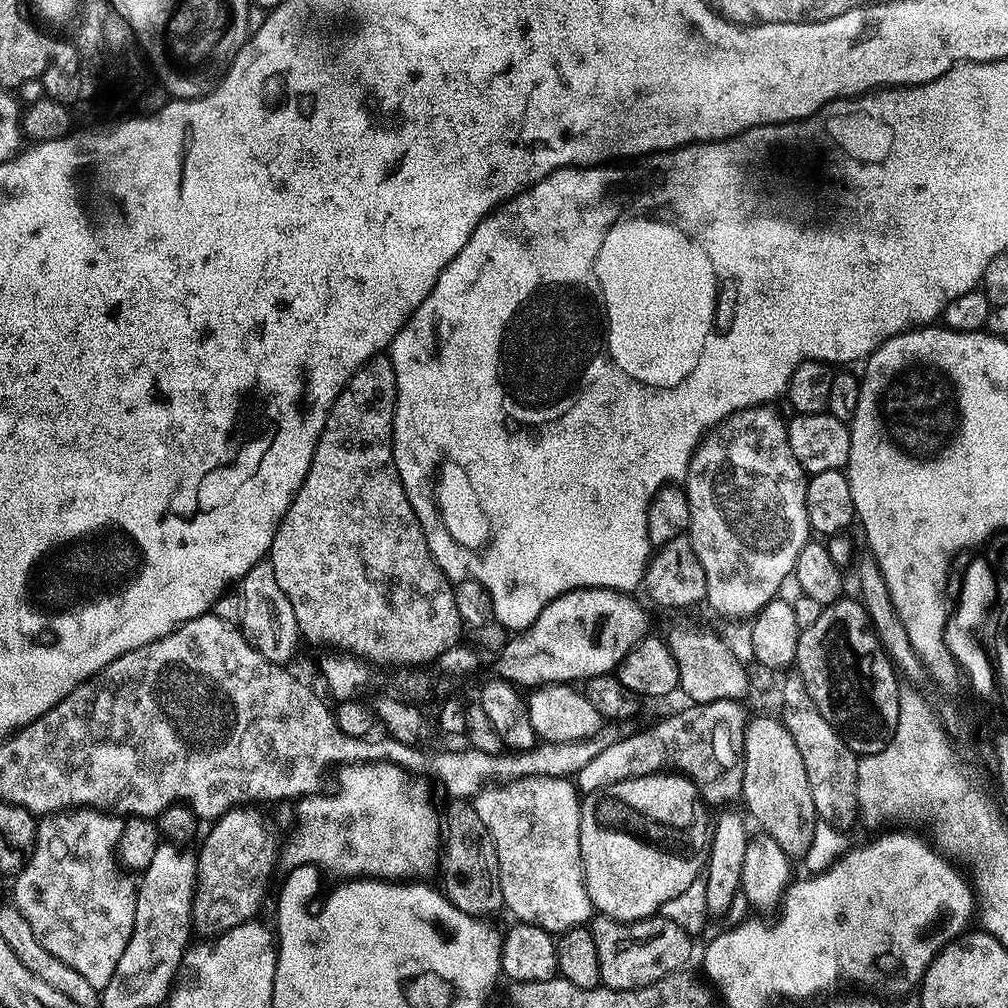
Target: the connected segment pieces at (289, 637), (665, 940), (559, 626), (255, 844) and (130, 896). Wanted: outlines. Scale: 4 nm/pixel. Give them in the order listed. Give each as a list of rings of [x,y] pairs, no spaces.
[[[271,559],[258,561],[245,574],[243,580],[239,581],[238,595],[244,603],[239,627],[245,638],[255,646],[258,654],[262,654],[270,662],[287,665],[287,660],[296,652],[296,640],[301,639],[300,627],[294,618],[294,606],[290,606],[290,598],[282,594],[282,586],[278,586],[278,578],[274,578]]]
[[[659,914],[649,916],[647,920],[627,922],[597,915],[591,921],[590,931],[594,938],[594,950],[598,950],[600,982],[605,988],[645,988],[689,967],[687,964],[692,956],[693,937]]]
[[[575,588],[572,592],[554,598],[544,607],[542,614],[534,618],[529,628],[515,633],[495,653],[495,675],[521,689],[535,690],[546,684],[587,682],[592,676],[615,673],[626,653],[649,631],[647,614],[632,599],[631,595],[611,592],[608,588]]]
[[[256,806],[232,808],[225,816],[211,825],[204,846],[198,850],[196,862],[196,898],[192,903],[192,923],[197,933],[205,932],[208,938],[237,928],[239,924],[249,923],[252,916],[264,904],[268,883],[272,880],[272,867],[276,864],[276,832],[272,824],[259,812]]]
[[[77,808],[45,815],[36,825],[36,845],[32,856],[26,862],[23,870],[14,878],[13,884],[16,885],[12,888],[13,897],[11,896],[11,899],[14,901],[16,909],[22,914],[22,918],[26,918],[26,922],[30,922],[30,930],[34,930],[34,938],[38,938],[38,942],[42,942],[42,946],[46,946],[46,950],[50,950],[50,954],[54,954],[54,958],[58,958],[58,962],[66,962],[66,966],[70,966],[70,970],[78,970],[78,974],[82,974],[82,978],[86,978],[86,982],[90,982],[90,986],[94,986],[98,990],[102,990],[110,982],[110,978],[114,978],[118,958],[122,958],[122,950],[126,950],[126,942],[130,942],[130,934],[134,930],[138,884],[135,879],[131,880],[128,877],[131,875],[125,871],[118,859],[123,830],[124,820],[119,815],[102,812],[99,808]]]

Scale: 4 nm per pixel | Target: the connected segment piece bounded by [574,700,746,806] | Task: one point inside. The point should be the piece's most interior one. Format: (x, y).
(706, 743)

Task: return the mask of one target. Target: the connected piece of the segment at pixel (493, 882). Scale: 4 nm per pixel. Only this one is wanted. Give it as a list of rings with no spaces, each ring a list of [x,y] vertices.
[[[463,801],[449,803],[442,816],[442,849],[440,871],[442,870],[442,891],[456,909],[468,916],[486,918],[503,907],[500,888],[500,867],[497,851],[494,850],[486,826],[479,818],[475,807]]]

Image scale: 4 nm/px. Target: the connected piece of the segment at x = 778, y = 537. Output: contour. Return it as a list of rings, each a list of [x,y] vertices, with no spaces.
[[[768,406],[758,408],[748,408],[745,412],[729,416],[723,426],[707,437],[696,449],[692,456],[692,461],[688,467],[688,479],[686,481],[686,491],[690,502],[690,526],[687,530],[687,537],[692,541],[694,554],[698,554],[698,562],[702,562],[702,570],[706,570],[706,604],[712,607],[720,616],[725,616],[728,620],[744,620],[761,612],[771,600],[777,599],[780,587],[784,584],[784,579],[791,577],[796,570],[796,559],[802,550],[802,546],[809,543],[810,529],[806,518],[806,486],[808,481],[806,473],[801,468],[798,461],[792,457],[788,451],[788,429],[785,421],[779,420],[772,413],[773,409]]]

